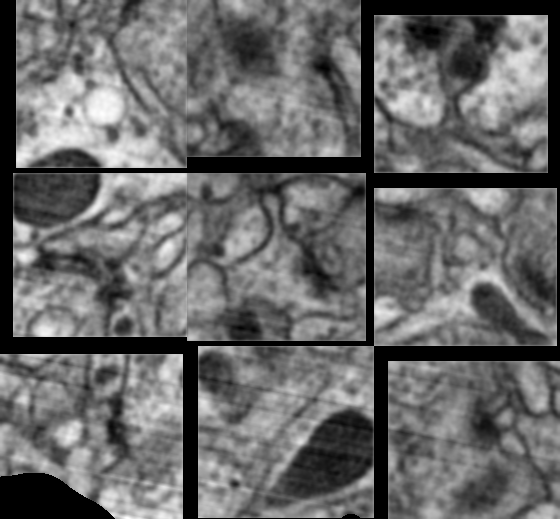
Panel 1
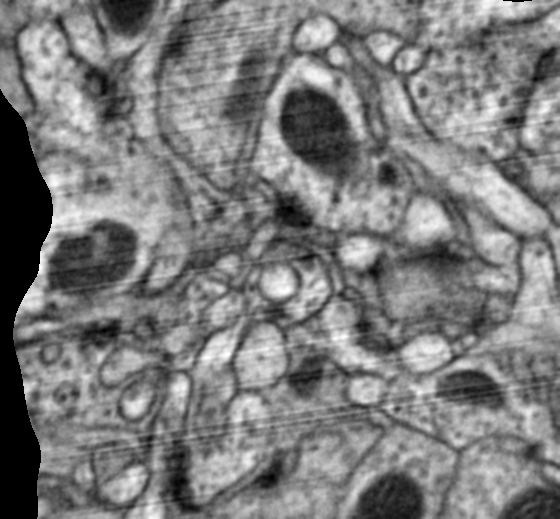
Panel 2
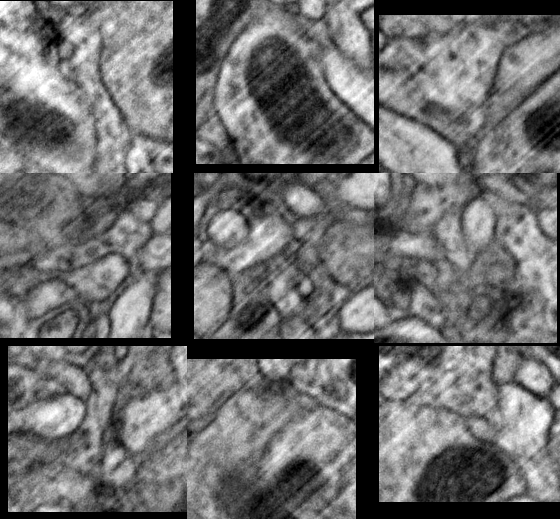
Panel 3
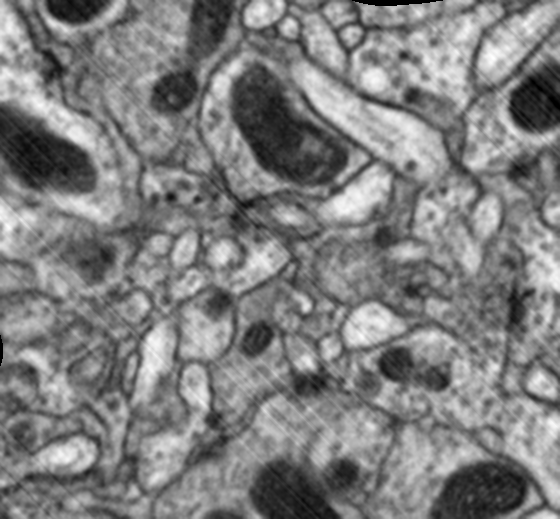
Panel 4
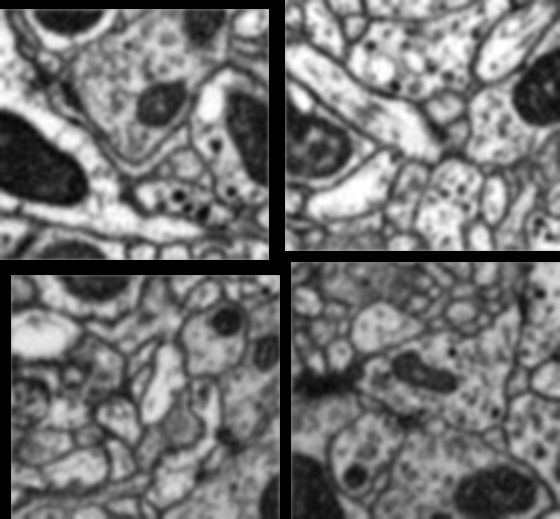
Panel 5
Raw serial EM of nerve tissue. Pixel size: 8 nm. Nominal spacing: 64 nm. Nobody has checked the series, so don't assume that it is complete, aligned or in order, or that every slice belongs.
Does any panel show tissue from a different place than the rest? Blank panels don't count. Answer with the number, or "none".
none

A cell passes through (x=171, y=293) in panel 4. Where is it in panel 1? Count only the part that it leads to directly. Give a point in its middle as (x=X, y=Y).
(x=167, y=253)

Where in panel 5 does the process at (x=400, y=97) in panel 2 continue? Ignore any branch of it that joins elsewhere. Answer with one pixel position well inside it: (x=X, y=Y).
(x=321, y=27)

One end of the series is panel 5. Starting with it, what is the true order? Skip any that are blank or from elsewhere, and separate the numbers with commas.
5, 4, 3, 2, 1

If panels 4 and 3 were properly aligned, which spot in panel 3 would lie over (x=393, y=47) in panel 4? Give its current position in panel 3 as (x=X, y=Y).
(x=412, y=58)

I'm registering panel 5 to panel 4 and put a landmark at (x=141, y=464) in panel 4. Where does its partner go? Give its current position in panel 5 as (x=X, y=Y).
(x=152, y=479)

